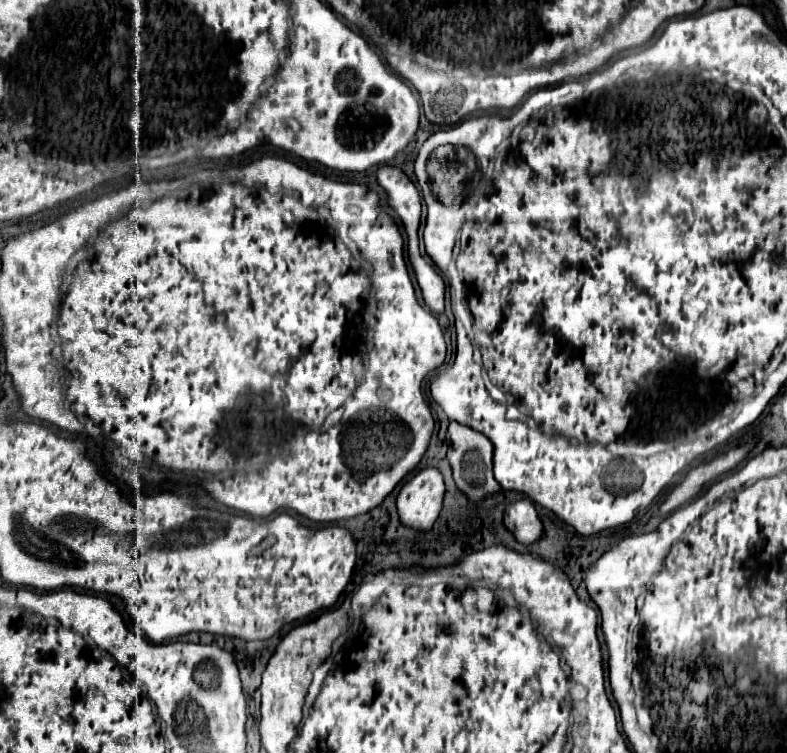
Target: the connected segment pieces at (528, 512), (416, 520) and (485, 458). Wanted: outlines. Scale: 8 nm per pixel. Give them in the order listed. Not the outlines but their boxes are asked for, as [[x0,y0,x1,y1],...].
[[504,498,542,544],[396,468,446,530],[448,422,500,500]]

